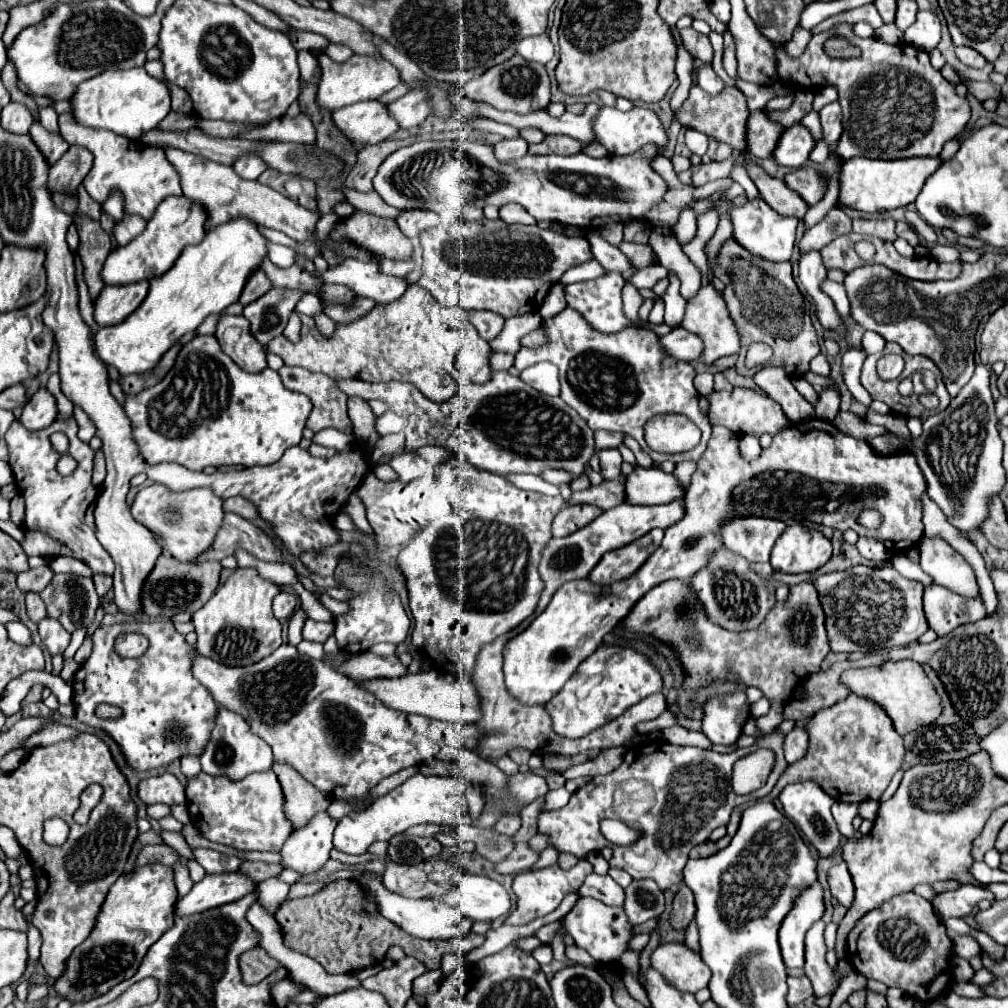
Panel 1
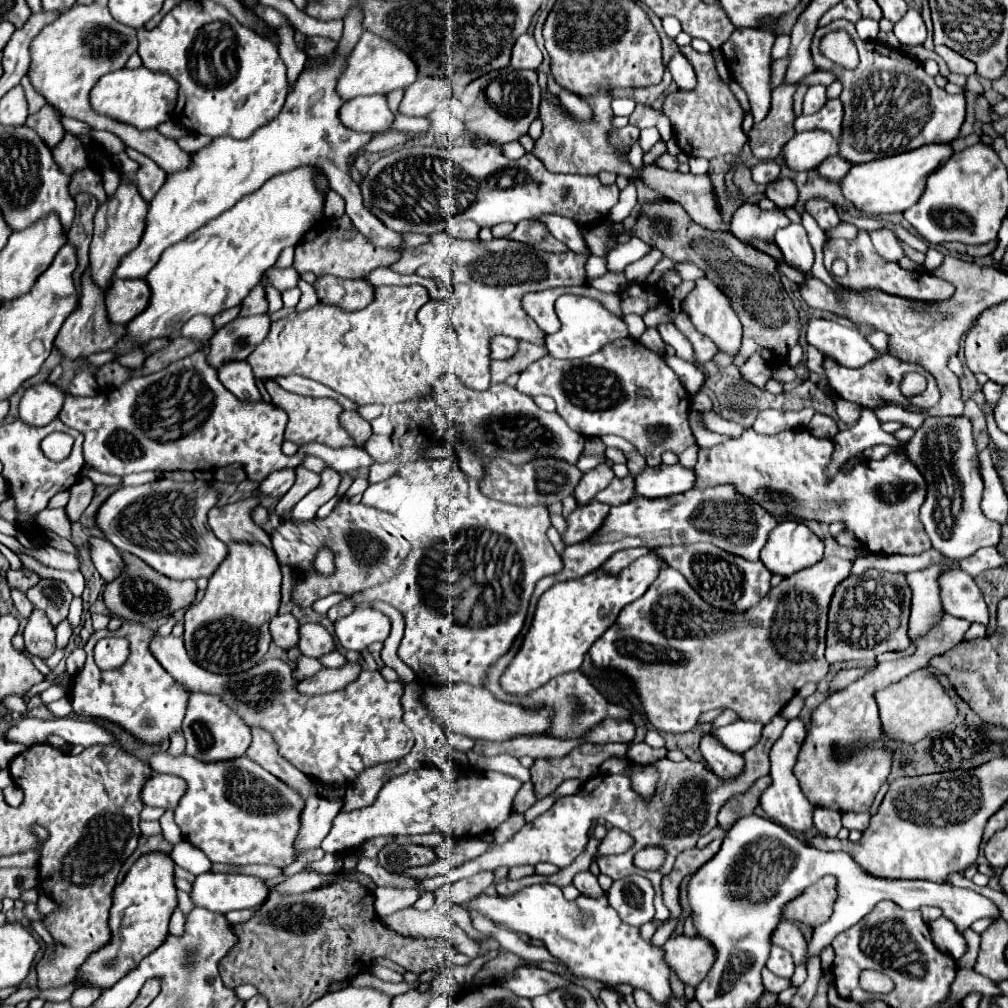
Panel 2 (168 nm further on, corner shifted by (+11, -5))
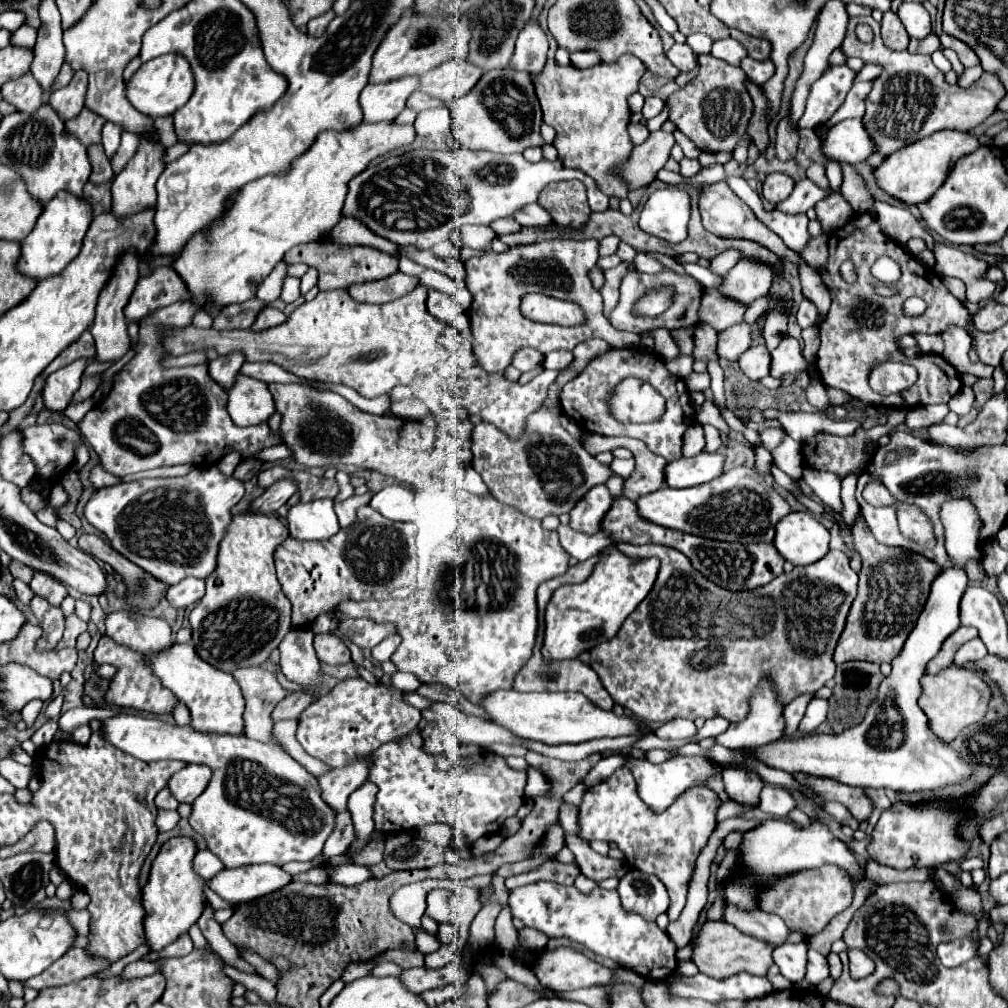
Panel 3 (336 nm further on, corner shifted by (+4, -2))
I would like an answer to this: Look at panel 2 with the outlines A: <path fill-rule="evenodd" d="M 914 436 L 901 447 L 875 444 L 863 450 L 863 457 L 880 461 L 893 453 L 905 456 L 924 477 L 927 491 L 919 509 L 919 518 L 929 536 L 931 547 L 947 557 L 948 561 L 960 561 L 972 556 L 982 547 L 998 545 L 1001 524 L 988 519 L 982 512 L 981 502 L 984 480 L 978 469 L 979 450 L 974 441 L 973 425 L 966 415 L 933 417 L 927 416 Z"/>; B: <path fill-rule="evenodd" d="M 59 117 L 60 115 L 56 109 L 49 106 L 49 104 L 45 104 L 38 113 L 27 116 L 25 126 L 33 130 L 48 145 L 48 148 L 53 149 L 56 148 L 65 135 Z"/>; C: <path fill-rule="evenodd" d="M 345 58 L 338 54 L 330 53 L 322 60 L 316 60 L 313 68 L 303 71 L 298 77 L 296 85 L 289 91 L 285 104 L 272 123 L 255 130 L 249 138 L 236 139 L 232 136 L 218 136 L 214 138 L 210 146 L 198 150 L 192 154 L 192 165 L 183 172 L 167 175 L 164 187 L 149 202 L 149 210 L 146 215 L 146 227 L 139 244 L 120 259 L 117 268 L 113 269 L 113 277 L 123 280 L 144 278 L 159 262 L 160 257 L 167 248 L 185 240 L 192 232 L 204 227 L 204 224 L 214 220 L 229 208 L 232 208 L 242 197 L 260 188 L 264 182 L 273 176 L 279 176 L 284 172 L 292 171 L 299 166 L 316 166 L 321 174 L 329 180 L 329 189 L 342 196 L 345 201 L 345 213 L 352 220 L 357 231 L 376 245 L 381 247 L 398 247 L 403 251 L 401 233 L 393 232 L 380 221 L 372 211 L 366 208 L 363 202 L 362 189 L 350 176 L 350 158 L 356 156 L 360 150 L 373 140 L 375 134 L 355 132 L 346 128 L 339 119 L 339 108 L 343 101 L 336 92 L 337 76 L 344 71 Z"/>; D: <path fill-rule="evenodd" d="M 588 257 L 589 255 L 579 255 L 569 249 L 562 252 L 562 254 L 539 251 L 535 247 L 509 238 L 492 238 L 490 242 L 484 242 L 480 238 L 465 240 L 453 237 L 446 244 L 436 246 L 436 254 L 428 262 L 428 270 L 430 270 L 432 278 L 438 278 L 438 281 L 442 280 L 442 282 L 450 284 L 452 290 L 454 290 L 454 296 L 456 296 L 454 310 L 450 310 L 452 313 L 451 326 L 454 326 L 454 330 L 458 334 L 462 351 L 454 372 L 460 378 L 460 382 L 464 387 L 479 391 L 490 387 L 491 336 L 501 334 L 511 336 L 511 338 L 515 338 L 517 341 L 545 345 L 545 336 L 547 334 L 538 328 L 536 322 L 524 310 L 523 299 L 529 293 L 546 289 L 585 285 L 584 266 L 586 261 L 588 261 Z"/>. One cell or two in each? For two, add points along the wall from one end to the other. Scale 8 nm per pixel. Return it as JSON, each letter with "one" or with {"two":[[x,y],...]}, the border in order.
{"A":"one","B":"one","C":"one","D":"one"}

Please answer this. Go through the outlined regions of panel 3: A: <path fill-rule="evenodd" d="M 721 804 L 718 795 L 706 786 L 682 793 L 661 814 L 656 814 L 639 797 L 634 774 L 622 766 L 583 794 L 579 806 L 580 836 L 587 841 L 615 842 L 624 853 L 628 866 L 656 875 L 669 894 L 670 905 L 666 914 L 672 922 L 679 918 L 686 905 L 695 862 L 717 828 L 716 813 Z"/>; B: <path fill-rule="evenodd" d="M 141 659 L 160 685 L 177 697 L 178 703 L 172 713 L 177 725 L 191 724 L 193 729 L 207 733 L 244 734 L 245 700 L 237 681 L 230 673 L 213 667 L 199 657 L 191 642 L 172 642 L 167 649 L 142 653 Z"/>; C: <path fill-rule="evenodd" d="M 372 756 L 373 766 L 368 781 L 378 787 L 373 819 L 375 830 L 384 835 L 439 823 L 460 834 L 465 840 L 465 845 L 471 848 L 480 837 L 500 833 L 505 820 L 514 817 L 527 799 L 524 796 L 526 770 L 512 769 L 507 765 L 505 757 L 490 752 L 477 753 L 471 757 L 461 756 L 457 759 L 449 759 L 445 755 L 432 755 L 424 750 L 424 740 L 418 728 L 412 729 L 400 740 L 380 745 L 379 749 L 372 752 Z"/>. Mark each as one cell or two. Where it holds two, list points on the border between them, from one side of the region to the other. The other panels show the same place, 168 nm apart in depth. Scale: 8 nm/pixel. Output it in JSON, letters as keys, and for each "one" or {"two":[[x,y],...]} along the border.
{"A":"one","B":{"two":[[178,701],[180,700],[188,709],[190,723]]},"C":"one"}

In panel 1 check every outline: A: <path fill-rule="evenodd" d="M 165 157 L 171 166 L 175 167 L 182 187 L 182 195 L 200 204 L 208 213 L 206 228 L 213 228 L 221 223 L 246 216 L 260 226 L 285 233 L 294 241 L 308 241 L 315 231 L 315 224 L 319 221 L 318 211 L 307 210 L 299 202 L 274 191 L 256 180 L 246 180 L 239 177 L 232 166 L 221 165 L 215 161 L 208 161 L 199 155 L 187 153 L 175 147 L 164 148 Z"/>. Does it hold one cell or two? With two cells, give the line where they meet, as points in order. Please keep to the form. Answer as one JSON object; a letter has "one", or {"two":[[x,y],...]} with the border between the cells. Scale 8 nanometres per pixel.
{"A":"one"}

